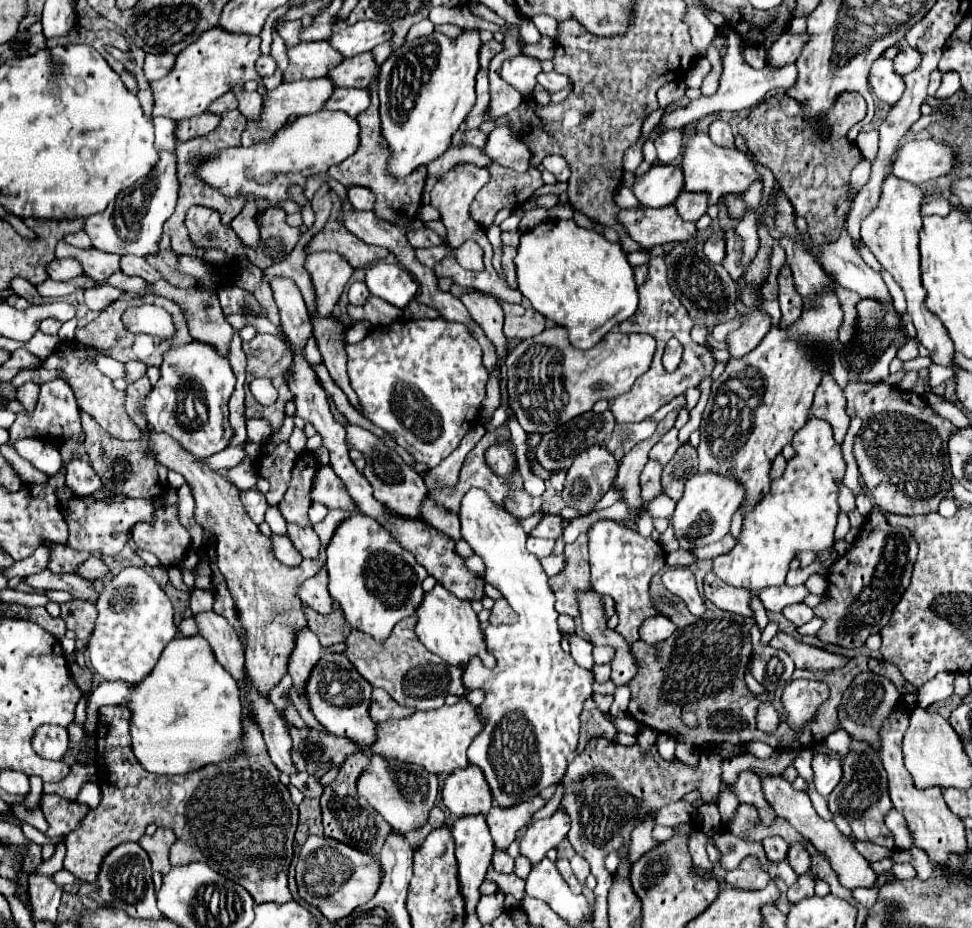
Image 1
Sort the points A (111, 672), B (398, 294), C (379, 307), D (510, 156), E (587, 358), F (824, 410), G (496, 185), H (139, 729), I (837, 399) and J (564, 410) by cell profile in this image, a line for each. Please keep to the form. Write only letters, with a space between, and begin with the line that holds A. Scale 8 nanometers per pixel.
A
B
C
D
E J
F I
G
H

